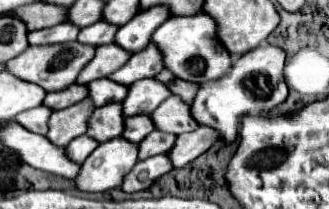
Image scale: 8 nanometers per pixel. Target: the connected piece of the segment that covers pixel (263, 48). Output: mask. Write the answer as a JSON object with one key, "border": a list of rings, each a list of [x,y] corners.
{"border":[[[260,44],[258,48],[242,54],[232,62],[230,70],[222,78],[200,84],[190,104],[192,118],[202,126],[214,128],[224,144],[232,144],[236,140],[242,116],[268,114],[272,108],[286,100],[288,86],[284,82],[284,60],[284,50],[272,44]]]}

